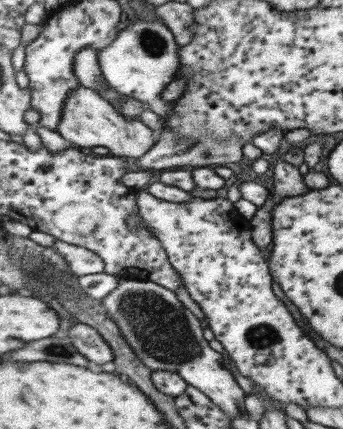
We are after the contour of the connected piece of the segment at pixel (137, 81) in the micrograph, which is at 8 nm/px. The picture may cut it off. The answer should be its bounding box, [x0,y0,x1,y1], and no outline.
[95,17,180,116]

